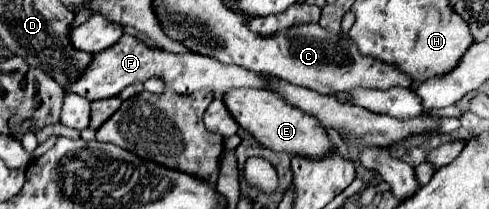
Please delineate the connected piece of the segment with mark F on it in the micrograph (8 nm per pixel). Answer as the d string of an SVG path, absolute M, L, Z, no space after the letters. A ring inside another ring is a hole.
M123 34L117 44L93 56L91 66L87 66L83 76L75 84L71 84L69 92L81 94L89 100L101 100L101 98L117 96L129 84L143 84L149 78L161 78L165 86L175 90L177 94L191 94L197 90L215 90L215 94L221 96L229 88L241 88L241 86L265 88L261 76L249 70L243 70L239 66L221 64L219 60L201 56L201 54L171 54L161 48L151 48L143 44L137 36Z

